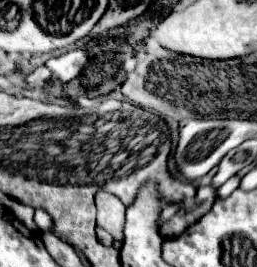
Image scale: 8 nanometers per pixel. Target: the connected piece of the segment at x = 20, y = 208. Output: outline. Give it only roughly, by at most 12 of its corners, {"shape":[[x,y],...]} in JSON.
{"shape":[[16,202],[16,218],[36,232],[34,208]]}

